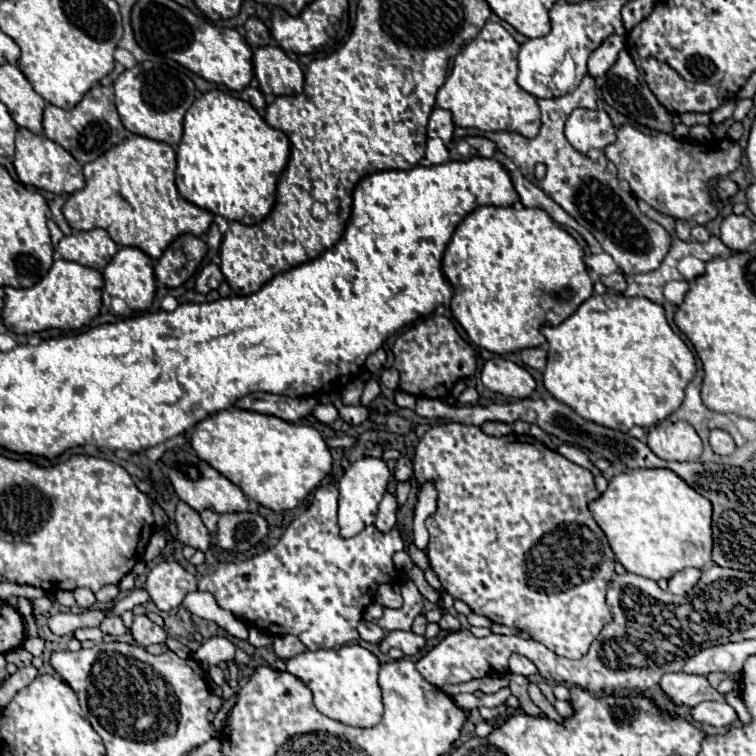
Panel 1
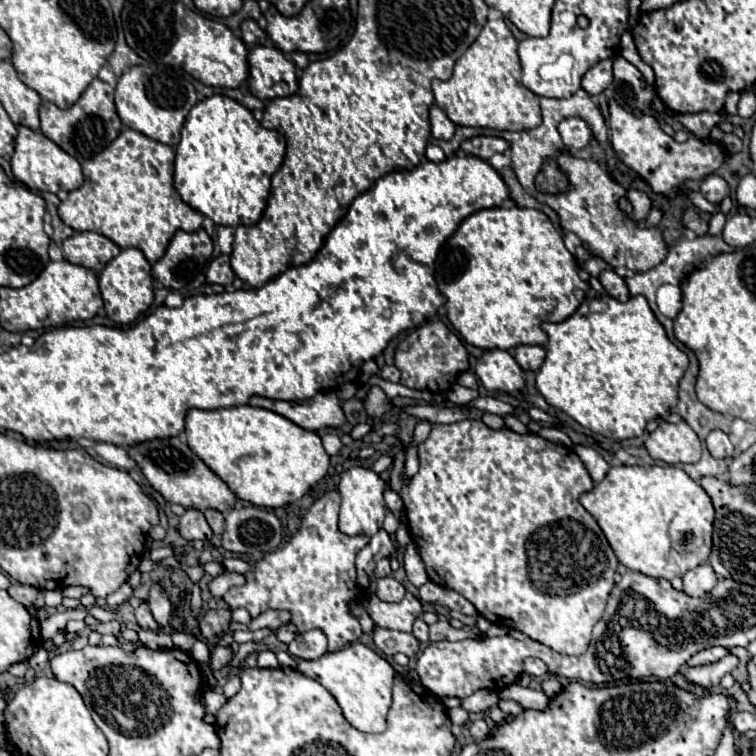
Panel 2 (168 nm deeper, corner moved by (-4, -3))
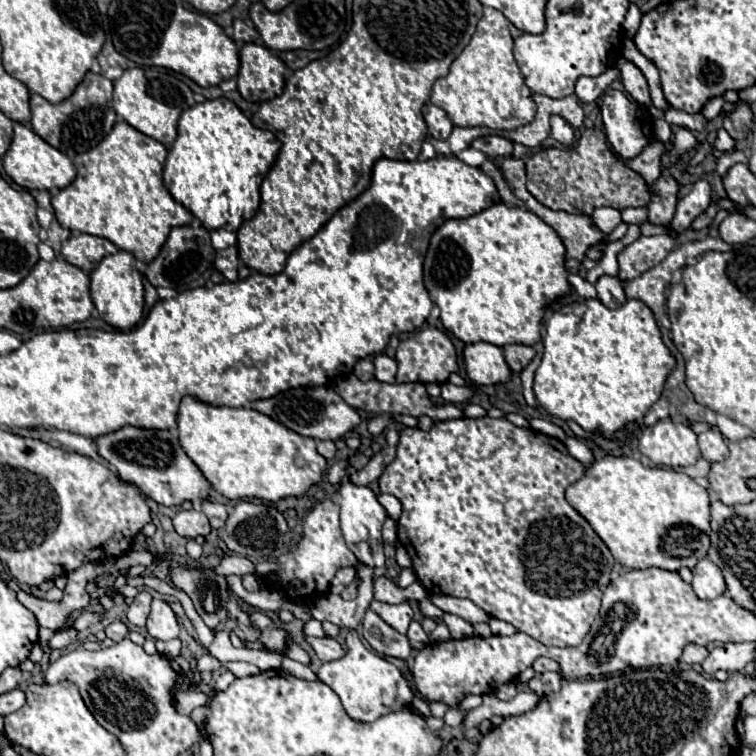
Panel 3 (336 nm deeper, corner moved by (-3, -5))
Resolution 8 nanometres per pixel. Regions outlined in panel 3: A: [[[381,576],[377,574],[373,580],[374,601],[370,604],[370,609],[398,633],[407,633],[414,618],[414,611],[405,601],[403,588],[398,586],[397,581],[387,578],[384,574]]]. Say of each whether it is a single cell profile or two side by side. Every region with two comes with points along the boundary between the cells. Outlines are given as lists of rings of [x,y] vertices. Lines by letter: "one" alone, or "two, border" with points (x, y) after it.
A: two, border (374, 600), (389, 603), (404, 602)

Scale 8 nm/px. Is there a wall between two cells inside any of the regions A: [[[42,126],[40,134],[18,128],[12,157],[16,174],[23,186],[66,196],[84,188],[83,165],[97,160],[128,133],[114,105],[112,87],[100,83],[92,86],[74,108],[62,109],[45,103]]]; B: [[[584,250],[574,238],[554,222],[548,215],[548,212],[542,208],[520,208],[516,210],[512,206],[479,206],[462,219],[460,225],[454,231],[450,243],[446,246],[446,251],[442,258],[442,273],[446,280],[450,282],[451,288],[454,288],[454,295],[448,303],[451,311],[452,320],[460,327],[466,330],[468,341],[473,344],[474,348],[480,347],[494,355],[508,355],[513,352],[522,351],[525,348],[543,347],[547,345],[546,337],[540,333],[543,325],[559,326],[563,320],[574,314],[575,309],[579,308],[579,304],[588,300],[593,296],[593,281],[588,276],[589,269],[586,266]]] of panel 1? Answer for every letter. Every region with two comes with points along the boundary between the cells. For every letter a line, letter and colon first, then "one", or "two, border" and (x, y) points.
A: two, border (42, 134), (59, 143), (82, 165)
B: one

